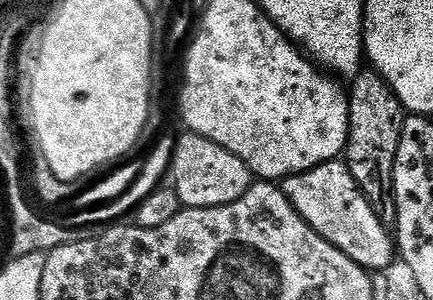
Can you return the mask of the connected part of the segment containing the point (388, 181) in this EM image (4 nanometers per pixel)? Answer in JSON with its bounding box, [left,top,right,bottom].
[346,70,406,217]

